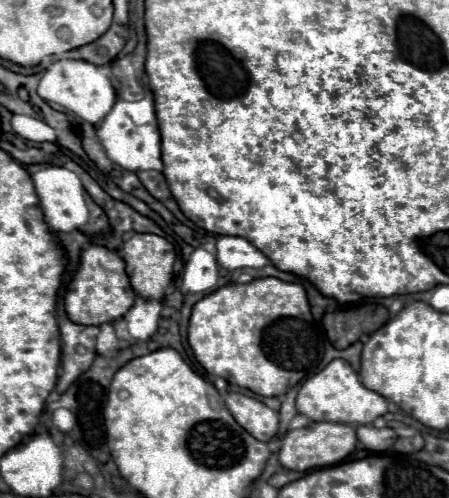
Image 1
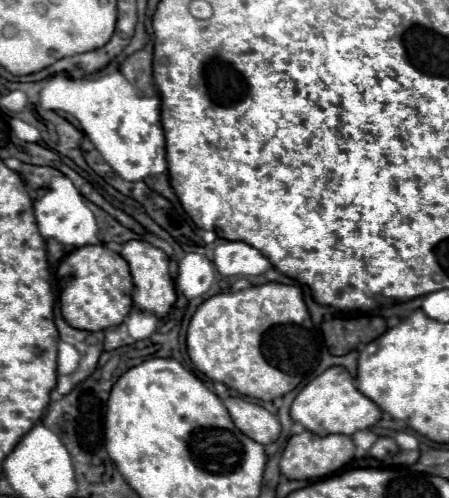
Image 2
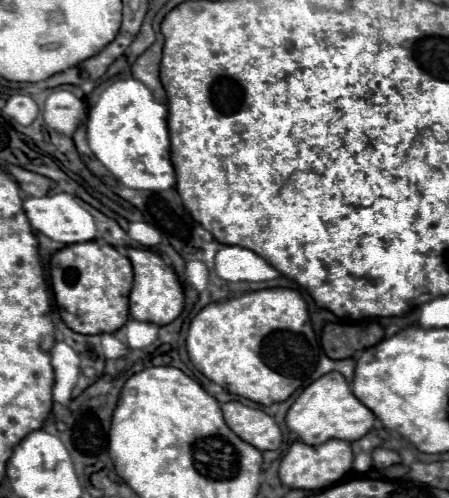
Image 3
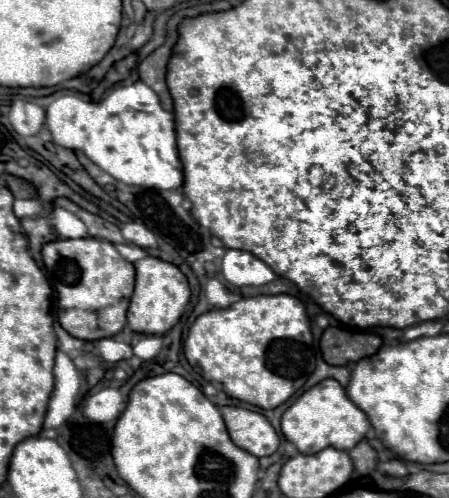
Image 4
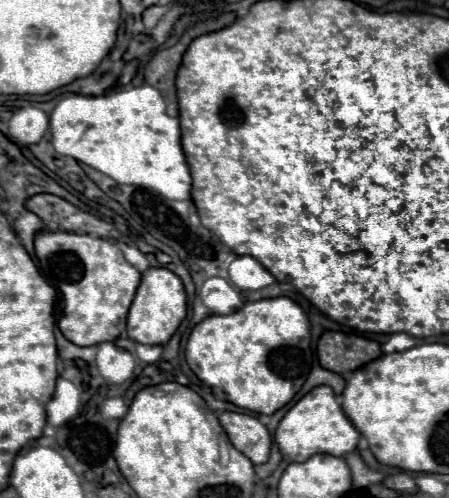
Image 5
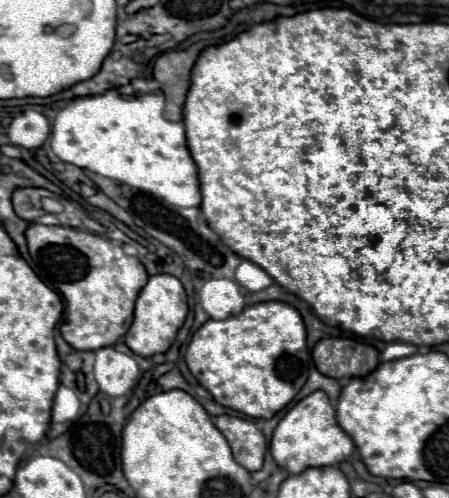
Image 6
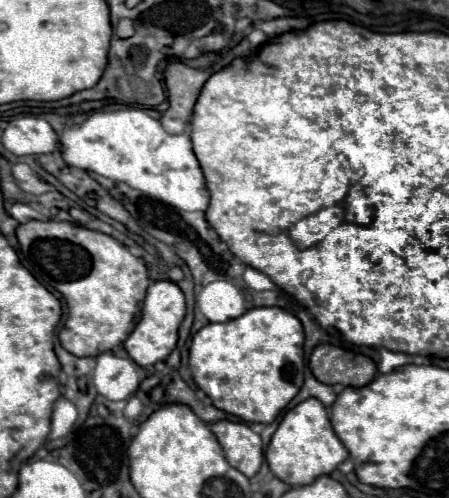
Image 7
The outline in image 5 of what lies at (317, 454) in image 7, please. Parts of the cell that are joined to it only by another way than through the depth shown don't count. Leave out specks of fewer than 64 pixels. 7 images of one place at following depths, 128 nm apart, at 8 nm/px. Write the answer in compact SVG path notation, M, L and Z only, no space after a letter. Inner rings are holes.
M316 386L288 410L288 414L278 424L274 438L282 454L290 462L296 462L308 460L308 456L314 456L316 452L328 452L332 456L344 456L348 452L354 452L360 440L360 432L340 408L334 390L330 386Z

